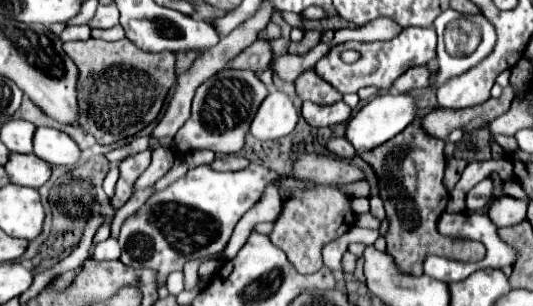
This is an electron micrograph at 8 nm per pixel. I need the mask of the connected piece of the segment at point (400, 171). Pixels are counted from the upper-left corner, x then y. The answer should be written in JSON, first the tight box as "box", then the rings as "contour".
{"box":[361,125,485,275],"contour":[[[409,125],[409,129],[393,137],[393,141],[361,153],[363,161],[367,161],[379,175],[379,195],[383,197],[387,217],[391,219],[385,235],[387,253],[395,259],[399,271],[407,275],[423,273],[423,259],[427,253],[451,257],[453,261],[461,263],[475,263],[485,257],[485,247],[479,241],[445,237],[437,231],[437,221],[443,215],[449,199],[449,193],[441,183],[445,169],[443,147],[445,141],[421,133],[419,125]]]}

